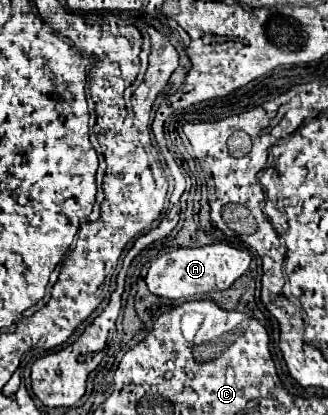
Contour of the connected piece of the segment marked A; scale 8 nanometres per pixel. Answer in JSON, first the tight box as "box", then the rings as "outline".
{"box":[147,244,251,298],"outline":[[[209,244],[203,248],[177,248],[157,258],[147,272],[147,286],[161,298],[197,298],[229,288],[251,264],[251,256],[229,244]]]}

